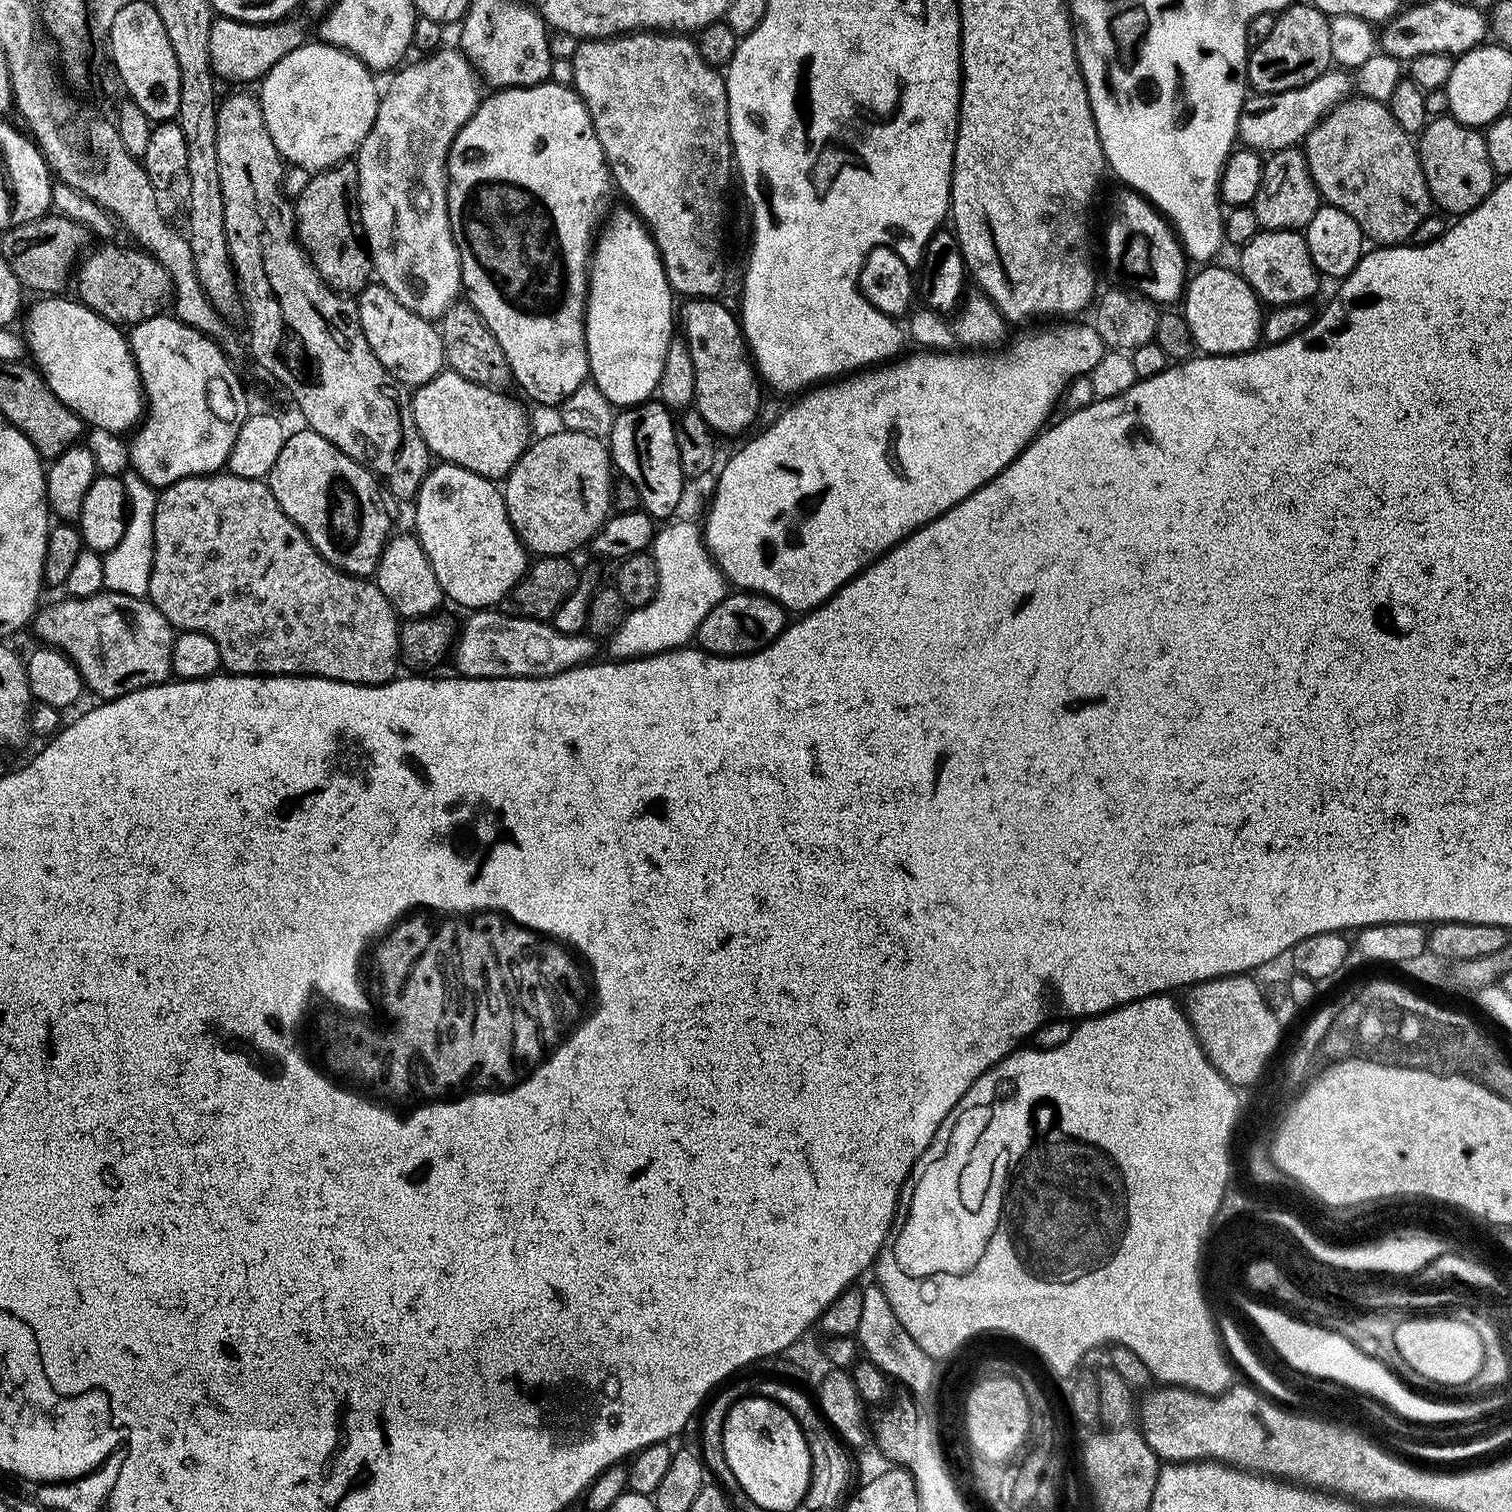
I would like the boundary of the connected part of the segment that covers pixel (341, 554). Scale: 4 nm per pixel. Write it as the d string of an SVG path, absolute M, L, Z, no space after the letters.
M311 430L303 431L296 432L293 436L291 433L285 439L282 454L278 454L278 462L274 462L267 474L268 489L274 494L281 510L304 531L306 538L316 547L323 560L330 562L339 572L347 572L350 576L371 577L383 557L390 539L388 531L392 528L388 508L384 505L385 493L382 491L381 481L371 468L342 454L342 450L335 448L322 434Z

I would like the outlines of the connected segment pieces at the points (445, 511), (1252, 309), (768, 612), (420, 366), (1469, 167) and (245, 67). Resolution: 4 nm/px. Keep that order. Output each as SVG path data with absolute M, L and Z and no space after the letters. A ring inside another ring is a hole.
M440 462L429 467L416 490L416 529L414 535L424 548L430 566L440 583L440 589L449 601L461 604L467 610L488 610L509 591L514 584L504 577L504 540L513 539L512 523L504 505L503 491L485 476L474 474L457 464Z
M1204 266L1200 273L1197 274L1196 277L1194 275L1187 281L1185 290L1183 292L1182 297L1182 311L1184 313L1184 317L1186 318L1186 322L1190 326L1190 334L1194 338L1194 342L1196 343L1197 349L1201 353L1210 355L1210 356L1234 356L1241 352L1250 352L1253 351L1261 343L1262 340L1262 311L1260 312L1260 308L1262 309L1262 301L1259 296L1256 295L1255 292L1252 291L1250 285L1246 283L1243 276L1240 275L1239 271L1233 270L1232 272L1228 268L1212 268L1216 266Z
M743 590L725 596L714 610L710 610L695 634L699 647L714 656L748 656L773 644L784 633L786 609L768 596Z
M379 282L369 283L358 296L360 325L370 350L382 362L382 366L401 385L419 386L432 380L445 371L444 339L440 336L439 327L431 320L423 320L418 314L406 310L398 298Z
M1451 118L1433 119L1419 133L1418 151L1428 193L1441 213L1453 212L1453 217L1459 218L1474 211L1491 194L1494 187L1492 163L1483 135L1477 129L1467 128Z
M227 18L213 19L208 39L208 63L217 77L225 76L228 80L259 81L283 58L292 52L305 39L305 29L296 32L296 22L273 22L259 29L257 25L243 24L240 20Z

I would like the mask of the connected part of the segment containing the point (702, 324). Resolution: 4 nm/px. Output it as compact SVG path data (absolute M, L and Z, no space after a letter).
M688 298L683 301L684 309L678 312L679 327L680 324L684 327L682 338L687 342L694 362L694 408L709 429L751 427L762 401L762 384L748 343L744 341L744 330L737 313L720 302L716 298Z

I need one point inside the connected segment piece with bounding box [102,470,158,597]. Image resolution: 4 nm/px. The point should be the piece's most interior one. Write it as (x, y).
(127, 568)

